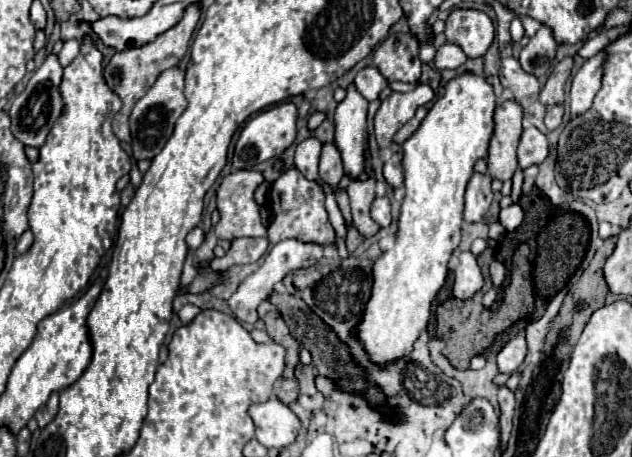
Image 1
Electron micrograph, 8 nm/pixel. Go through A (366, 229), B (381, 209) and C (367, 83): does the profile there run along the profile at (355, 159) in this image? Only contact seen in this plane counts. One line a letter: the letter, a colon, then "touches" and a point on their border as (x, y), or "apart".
A: touches (361, 180)
B: apart
C: touches (360, 93)

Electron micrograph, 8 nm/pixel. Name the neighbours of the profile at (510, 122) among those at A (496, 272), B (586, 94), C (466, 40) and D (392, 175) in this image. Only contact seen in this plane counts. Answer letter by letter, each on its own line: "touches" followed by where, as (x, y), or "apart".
A: apart
B: apart
C: apart
D: apart

